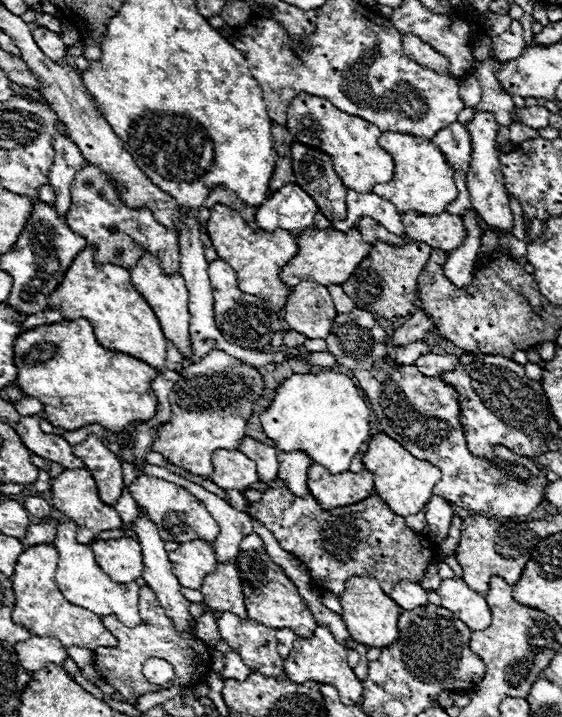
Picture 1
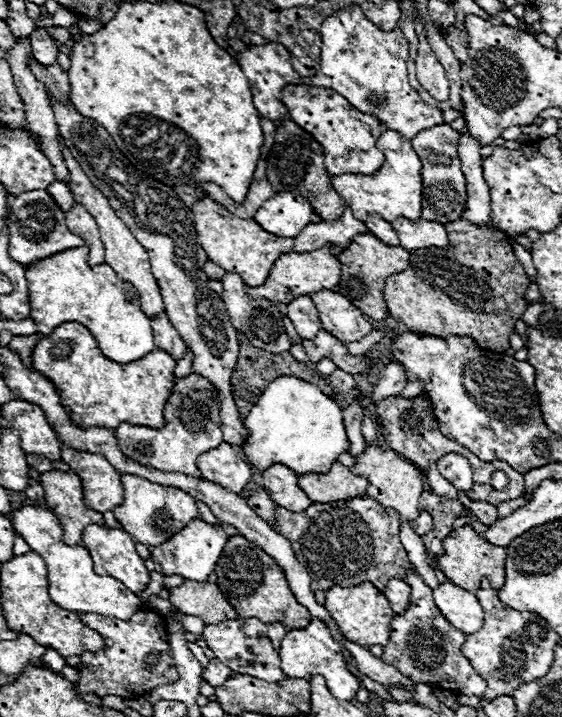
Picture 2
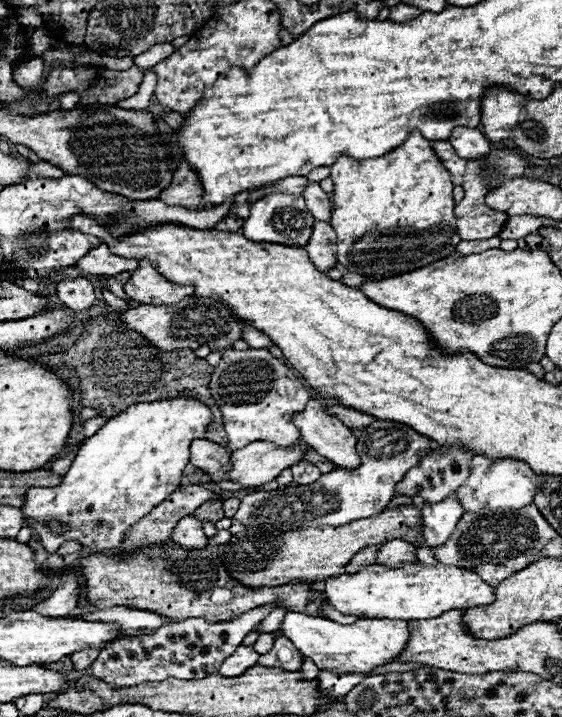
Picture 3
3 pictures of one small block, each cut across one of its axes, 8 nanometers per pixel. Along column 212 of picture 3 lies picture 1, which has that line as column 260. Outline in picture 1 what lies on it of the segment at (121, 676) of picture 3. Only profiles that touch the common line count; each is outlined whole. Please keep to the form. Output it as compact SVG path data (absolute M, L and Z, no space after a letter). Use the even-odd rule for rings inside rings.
M224 612L218 618L218 630L222 640L228 642L234 652L240 652L254 672L264 676L284 676L284 660L276 650L278 642L274 628Z

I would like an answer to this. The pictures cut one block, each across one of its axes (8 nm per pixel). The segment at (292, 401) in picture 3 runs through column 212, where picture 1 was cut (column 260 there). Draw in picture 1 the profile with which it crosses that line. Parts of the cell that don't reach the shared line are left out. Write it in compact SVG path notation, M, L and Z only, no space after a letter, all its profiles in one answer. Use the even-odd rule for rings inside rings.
M212 350L200 362L184 366L176 388L170 392L172 420L160 428L160 440L154 444L156 452L184 470L210 476L214 472L212 454L216 450L240 450L240 442L246 438L246 424L262 390L264 378L258 368L222 350Z

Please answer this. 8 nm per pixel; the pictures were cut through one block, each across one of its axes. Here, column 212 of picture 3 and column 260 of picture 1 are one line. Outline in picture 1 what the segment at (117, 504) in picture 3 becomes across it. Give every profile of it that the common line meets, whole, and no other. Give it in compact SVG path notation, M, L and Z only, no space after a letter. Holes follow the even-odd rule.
M332 370L292 374L288 380L282 382L270 408L262 412L260 422L264 432L270 436L270 440L276 444L278 450L308 452L308 456L312 456L316 464L322 464L332 474L346 472L350 468L352 456L358 454L360 444L370 438L370 410L368 410L368 404L364 402L360 388L346 374L332 372Z

